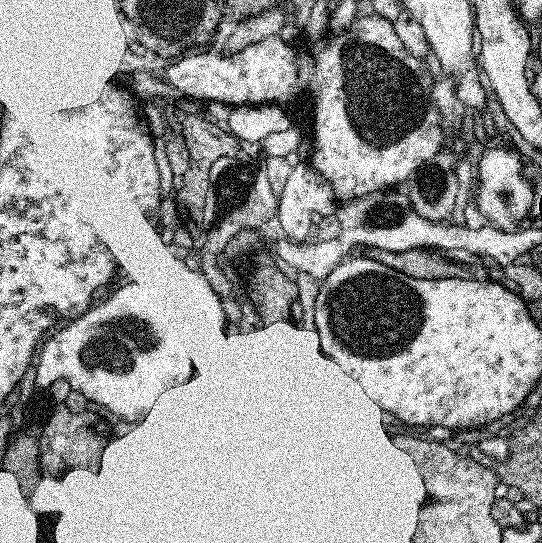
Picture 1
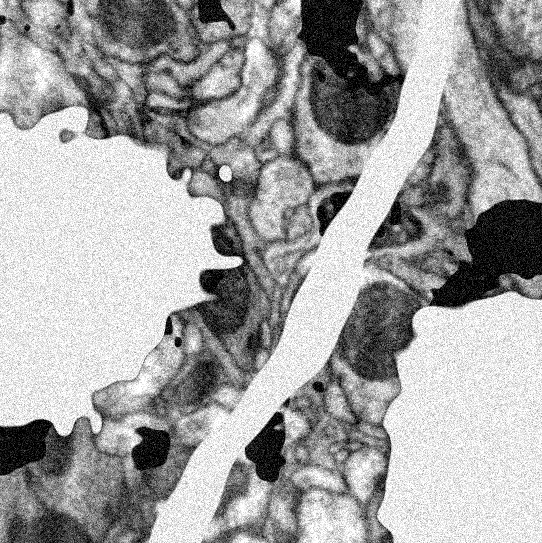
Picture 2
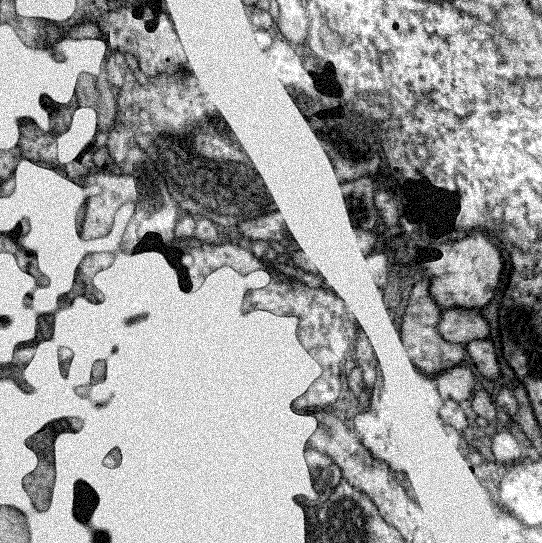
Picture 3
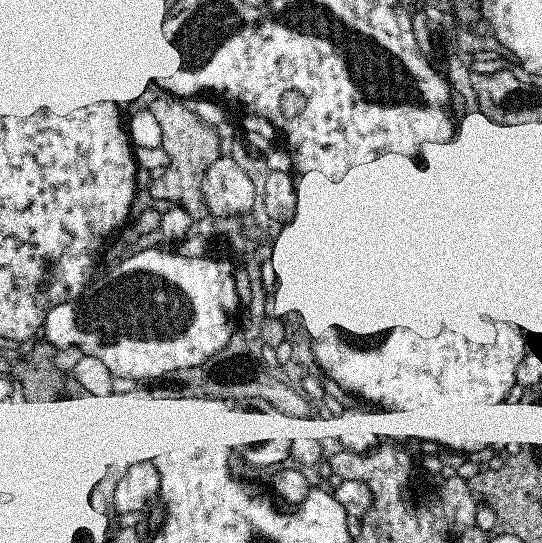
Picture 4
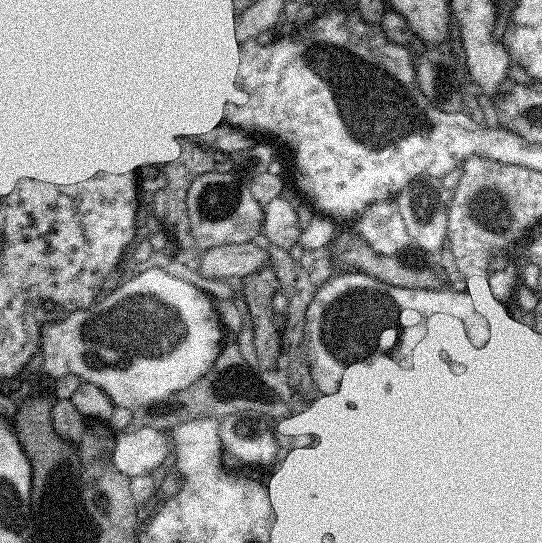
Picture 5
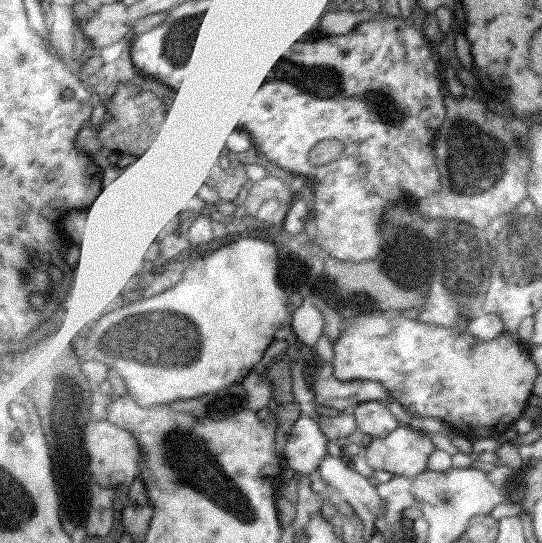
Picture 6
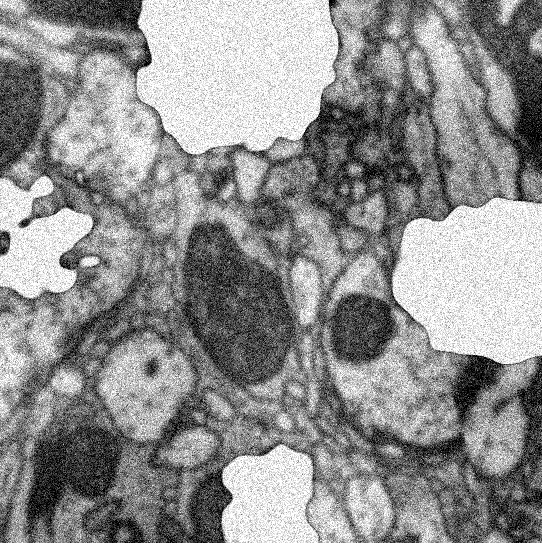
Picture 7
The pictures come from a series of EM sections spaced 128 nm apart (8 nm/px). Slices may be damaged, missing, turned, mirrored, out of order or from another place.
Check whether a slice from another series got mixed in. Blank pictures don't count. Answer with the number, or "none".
3

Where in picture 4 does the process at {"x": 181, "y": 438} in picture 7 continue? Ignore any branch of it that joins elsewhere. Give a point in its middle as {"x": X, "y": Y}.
{"x": 140, "y": 483}

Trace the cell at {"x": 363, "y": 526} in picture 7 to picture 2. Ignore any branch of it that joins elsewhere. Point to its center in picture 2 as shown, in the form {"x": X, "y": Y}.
{"x": 363, "y": 468}

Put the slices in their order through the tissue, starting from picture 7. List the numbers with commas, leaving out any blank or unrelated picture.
7, 2, 1, 5, 4, 6

